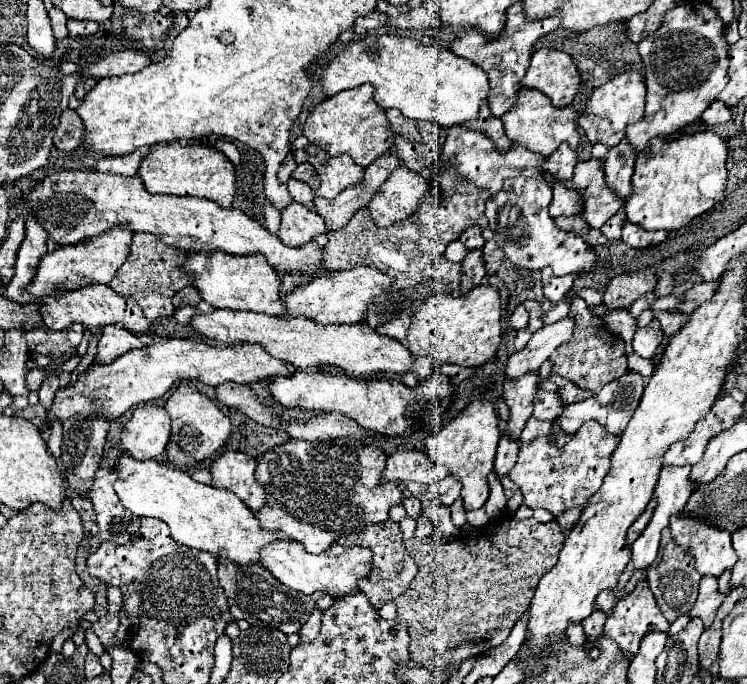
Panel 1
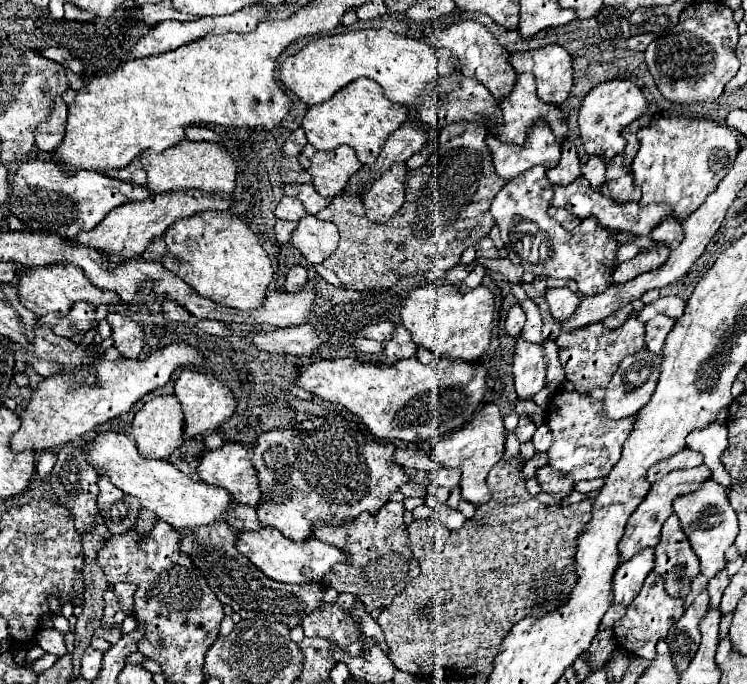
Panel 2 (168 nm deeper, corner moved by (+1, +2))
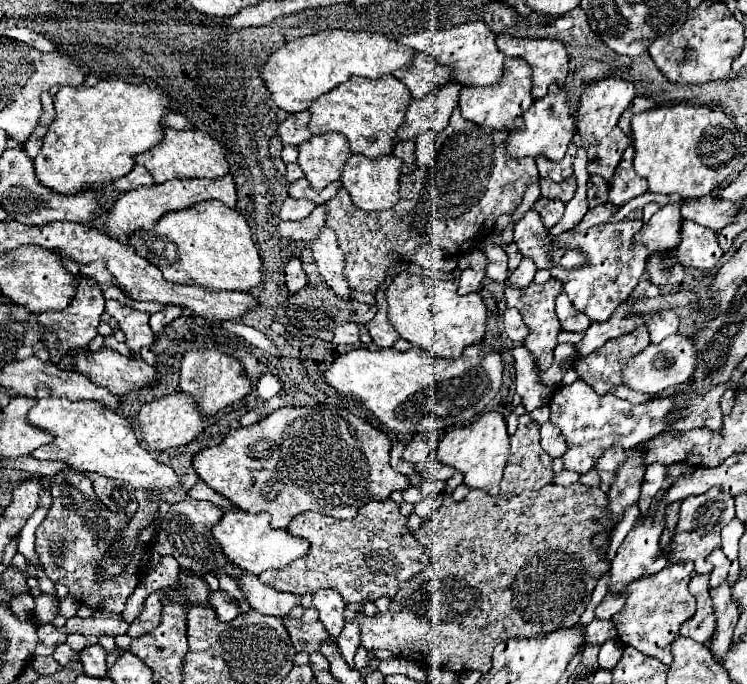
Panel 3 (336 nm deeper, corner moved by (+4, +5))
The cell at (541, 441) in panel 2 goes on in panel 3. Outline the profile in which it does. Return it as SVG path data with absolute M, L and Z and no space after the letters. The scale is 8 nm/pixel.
M552 422L542 424L540 436L542 436L542 440L540 440L542 448L544 448L552 458L560 458L560 456L566 452L566 438L562 436L562 432L560 432L560 428L558 428L556 424L552 424Z

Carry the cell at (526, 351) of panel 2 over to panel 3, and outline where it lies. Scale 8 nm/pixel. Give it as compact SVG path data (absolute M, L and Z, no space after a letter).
M550 278L544 284L530 284L524 290L518 290L510 282L506 282L504 292L506 292L506 306L514 306L522 314L526 326L530 328L530 336L524 340L526 342L526 348L530 348L530 352L534 352L534 356L538 360L540 372L548 370L552 366L552 362L554 362L554 348L558 346L556 336L562 330L562 326L558 322L558 316L554 312L554 300L562 292L562 282Z

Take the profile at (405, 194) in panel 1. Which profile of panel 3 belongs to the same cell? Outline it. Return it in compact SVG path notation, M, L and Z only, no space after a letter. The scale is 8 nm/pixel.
M354 154L346 160L342 168L342 184L350 192L354 206L366 212L386 210L392 208L398 202L398 176L400 176L402 160L396 156L378 156L378 158L366 158L362 154Z

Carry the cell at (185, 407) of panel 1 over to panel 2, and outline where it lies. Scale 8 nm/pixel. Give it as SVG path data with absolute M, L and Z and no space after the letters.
M185 369L181 373L181 377L175 383L175 397L181 403L183 415L185 415L185 439L195 439L195 437L205 437L205 433L217 431L227 419L231 419L231 415L235 413L235 397L231 395L231 391L217 381L213 375L209 373L201 373L195 369Z

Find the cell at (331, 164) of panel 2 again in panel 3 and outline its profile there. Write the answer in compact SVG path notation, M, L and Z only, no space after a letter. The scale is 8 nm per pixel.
M338 132L312 134L310 140L298 144L298 166L314 190L340 180L342 166L350 156L346 138Z

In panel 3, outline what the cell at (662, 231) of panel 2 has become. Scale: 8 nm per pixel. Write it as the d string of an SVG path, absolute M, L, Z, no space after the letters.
M686 220L682 226L682 242L676 248L676 258L682 266L692 266L714 274L722 258L722 248L718 246L716 232L704 228L692 220Z

